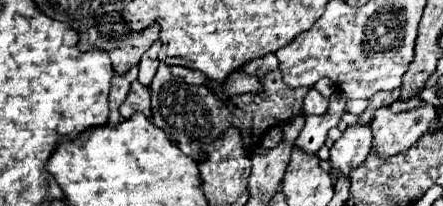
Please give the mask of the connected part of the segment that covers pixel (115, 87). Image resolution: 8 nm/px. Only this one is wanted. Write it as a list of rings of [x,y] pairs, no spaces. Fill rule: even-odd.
[[[133,67],[129,73],[125,75],[115,75],[111,79],[111,93],[109,93],[109,109],[111,109],[111,115],[109,115],[109,125],[115,127],[121,123],[121,115],[119,115],[119,105],[125,101],[127,93],[129,93],[129,87],[131,83],[137,79],[137,67]]]

